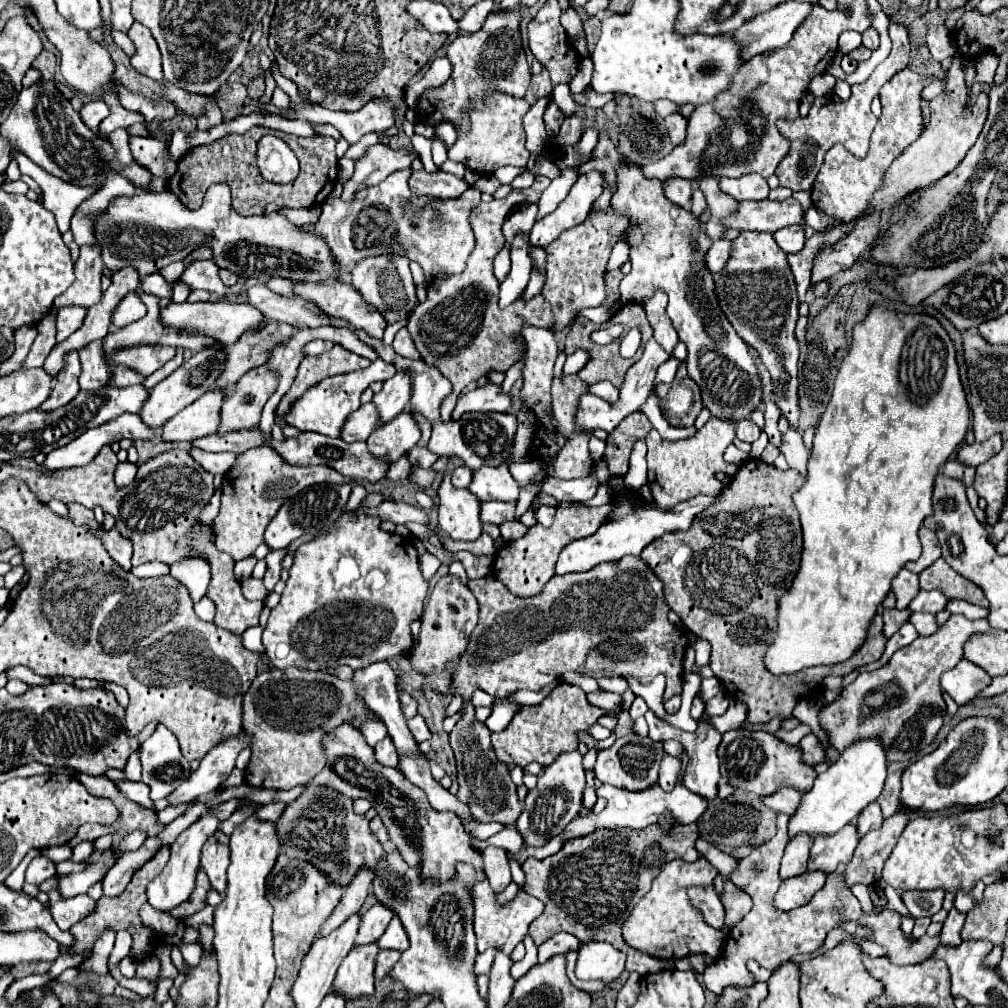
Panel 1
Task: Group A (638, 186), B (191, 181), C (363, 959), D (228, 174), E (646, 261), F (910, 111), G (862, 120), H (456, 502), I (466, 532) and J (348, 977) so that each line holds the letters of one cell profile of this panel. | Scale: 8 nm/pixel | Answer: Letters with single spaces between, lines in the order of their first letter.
A E
B D
C J
F
G
H I

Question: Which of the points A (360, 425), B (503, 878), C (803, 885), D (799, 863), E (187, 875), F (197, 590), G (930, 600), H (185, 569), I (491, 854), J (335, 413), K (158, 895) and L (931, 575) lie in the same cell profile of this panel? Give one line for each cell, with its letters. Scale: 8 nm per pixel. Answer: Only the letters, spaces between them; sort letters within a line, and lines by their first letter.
A
B I
C
D
E K
F H
G
J
L

